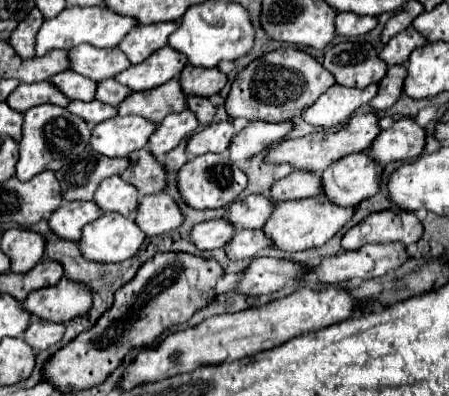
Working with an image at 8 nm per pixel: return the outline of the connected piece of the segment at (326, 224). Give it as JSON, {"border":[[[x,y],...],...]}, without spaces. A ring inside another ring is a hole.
{"border":[[[308,197],[302,201],[284,201],[278,205],[264,225],[264,231],[272,237],[272,243],[280,247],[282,251],[294,253],[294,251],[304,251],[312,247],[322,247],[328,239],[332,239],[354,215],[356,207],[342,209],[340,205],[330,205],[326,197]]]}

